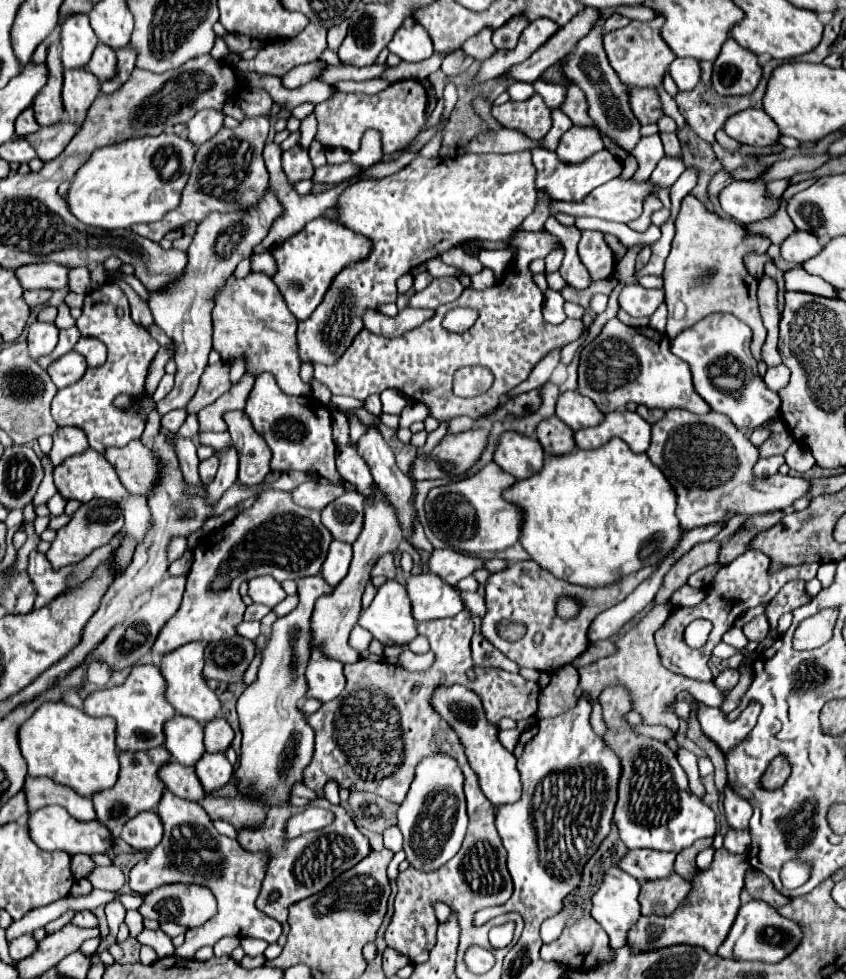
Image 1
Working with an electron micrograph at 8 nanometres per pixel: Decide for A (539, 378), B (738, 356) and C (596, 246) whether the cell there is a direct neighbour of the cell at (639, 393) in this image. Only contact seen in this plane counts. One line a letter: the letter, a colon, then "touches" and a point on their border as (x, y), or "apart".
A: apart
B: touches (690, 374)
C: apart

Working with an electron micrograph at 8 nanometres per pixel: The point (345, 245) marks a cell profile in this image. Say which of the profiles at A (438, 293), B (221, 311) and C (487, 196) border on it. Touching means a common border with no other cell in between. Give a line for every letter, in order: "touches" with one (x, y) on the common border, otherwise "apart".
A: apart
B: touches (284, 299)
C: touches (346, 267)

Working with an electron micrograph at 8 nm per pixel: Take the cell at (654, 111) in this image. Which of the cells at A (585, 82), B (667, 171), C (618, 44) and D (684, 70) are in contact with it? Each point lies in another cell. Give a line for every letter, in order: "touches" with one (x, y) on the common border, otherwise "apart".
A: touches (631, 108)
B: apart
C: touches (642, 87)
D: apart

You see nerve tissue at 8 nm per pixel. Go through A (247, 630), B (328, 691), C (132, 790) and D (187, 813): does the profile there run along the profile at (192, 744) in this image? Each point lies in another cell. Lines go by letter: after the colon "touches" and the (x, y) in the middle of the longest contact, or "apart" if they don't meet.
A: apart
B: apart
C: touches (167, 751)
D: apart

